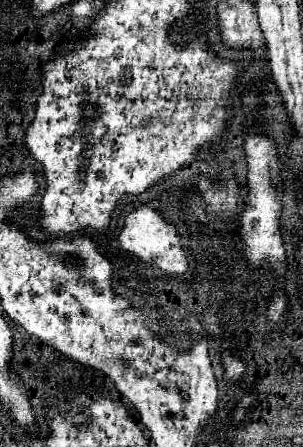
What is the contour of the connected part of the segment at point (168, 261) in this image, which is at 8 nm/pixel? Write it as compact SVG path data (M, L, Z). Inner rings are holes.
M141 206L139 210L135 210L127 216L125 228L119 236L119 248L123 252L129 252L129 254L141 258L147 264L153 264L153 266L165 270L165 272L179 274L179 272L187 270L187 256L181 248L179 234L175 232L175 228L171 224L165 222L165 218L159 212L155 212L149 206Z

